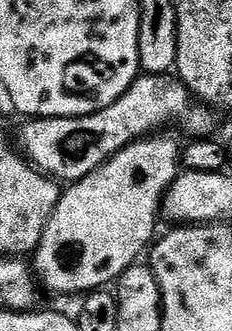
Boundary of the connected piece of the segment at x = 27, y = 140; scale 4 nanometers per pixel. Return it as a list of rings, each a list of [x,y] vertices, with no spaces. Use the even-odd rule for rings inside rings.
[[[141,74],[132,82],[130,89],[126,89],[126,93],[114,101],[114,105],[106,105],[106,109],[101,111],[65,119],[29,118],[25,122],[28,124],[20,131],[20,139],[18,135],[18,143],[33,167],[57,181],[71,185],[101,167],[131,143],[137,143],[164,129],[160,127],[167,123],[177,123],[188,137],[211,136],[211,114],[213,112],[197,101],[179,78],[171,74]]]

